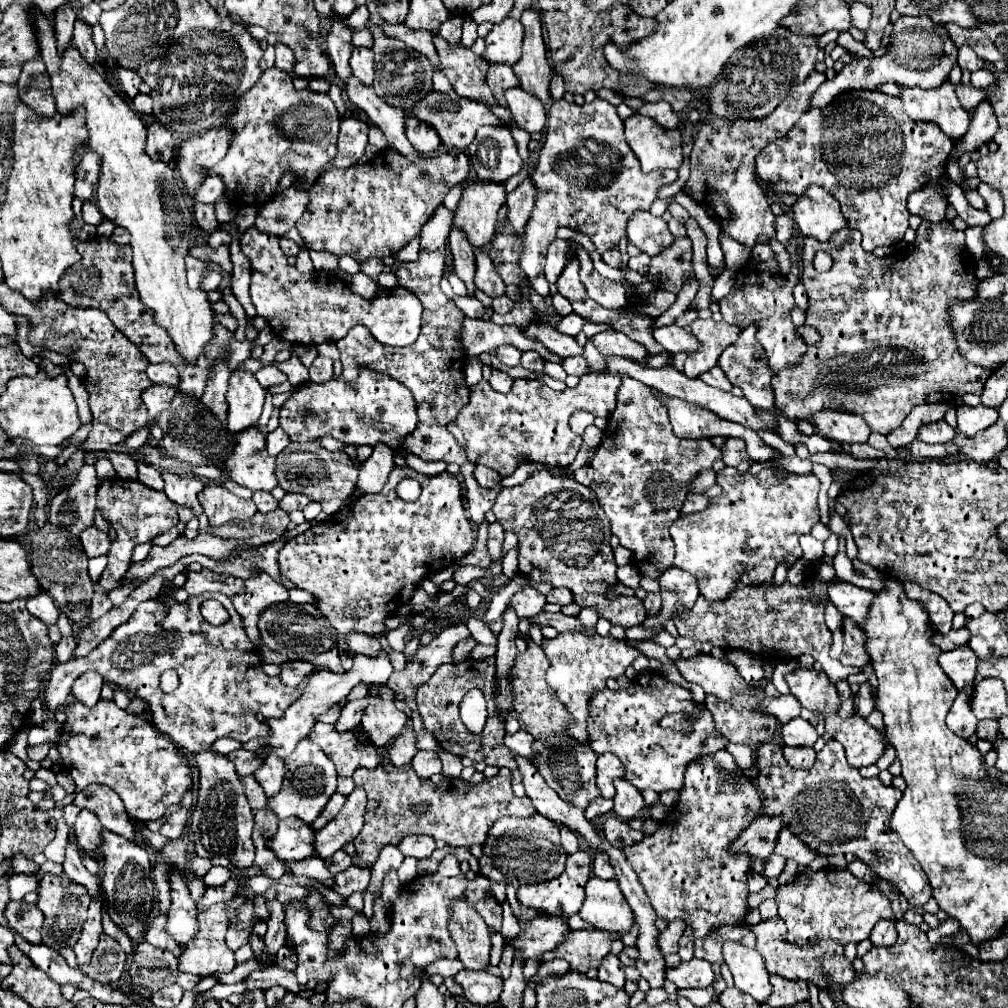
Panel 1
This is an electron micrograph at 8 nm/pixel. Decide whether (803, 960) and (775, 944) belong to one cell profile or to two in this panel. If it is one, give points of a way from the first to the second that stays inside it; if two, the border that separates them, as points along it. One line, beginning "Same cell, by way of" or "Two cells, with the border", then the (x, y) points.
Same cell, by way of (780, 946)

